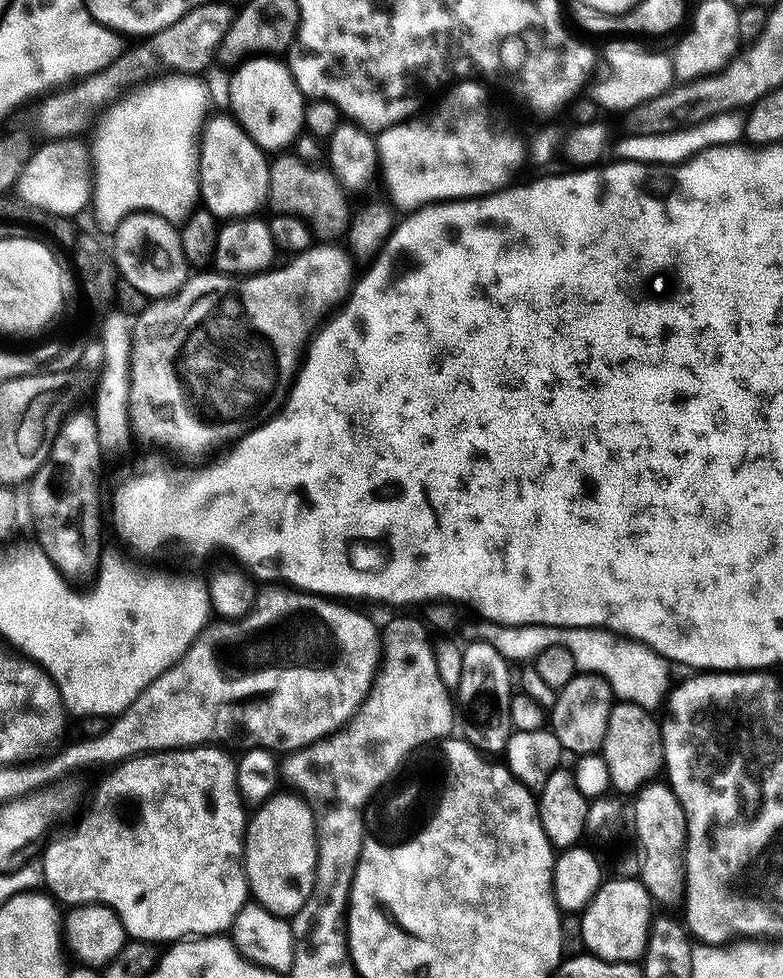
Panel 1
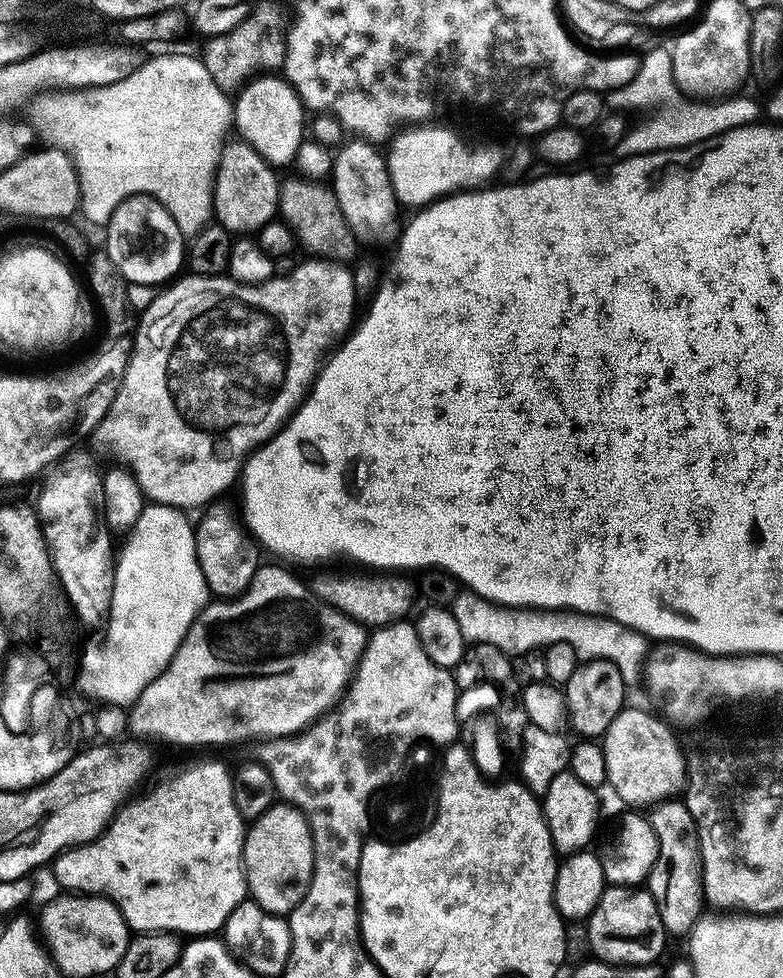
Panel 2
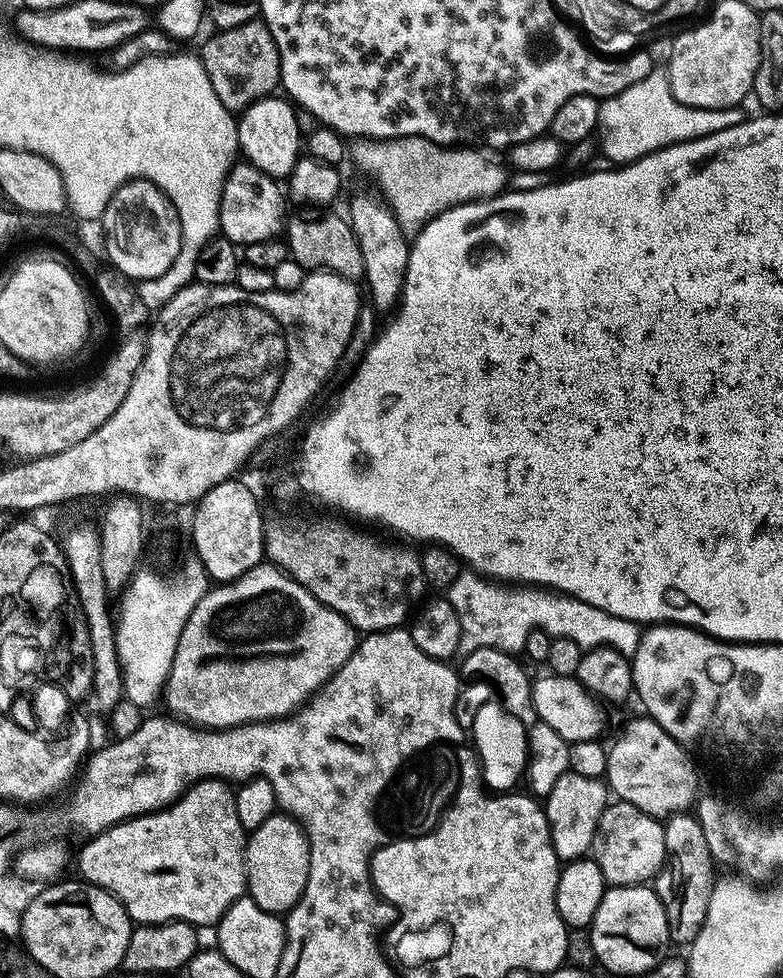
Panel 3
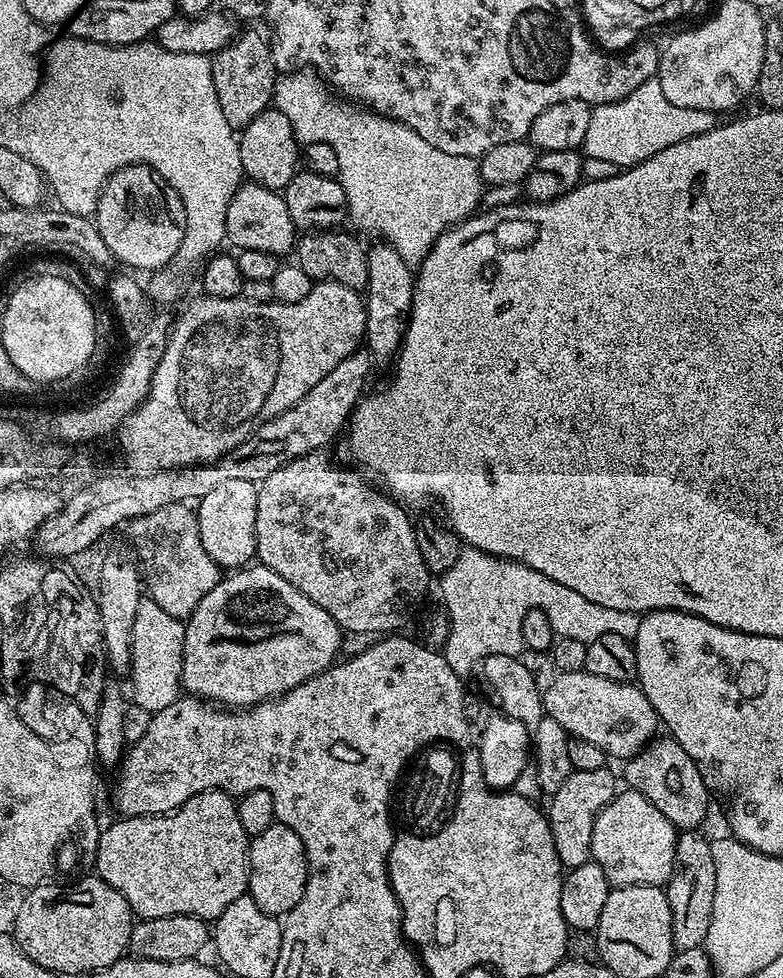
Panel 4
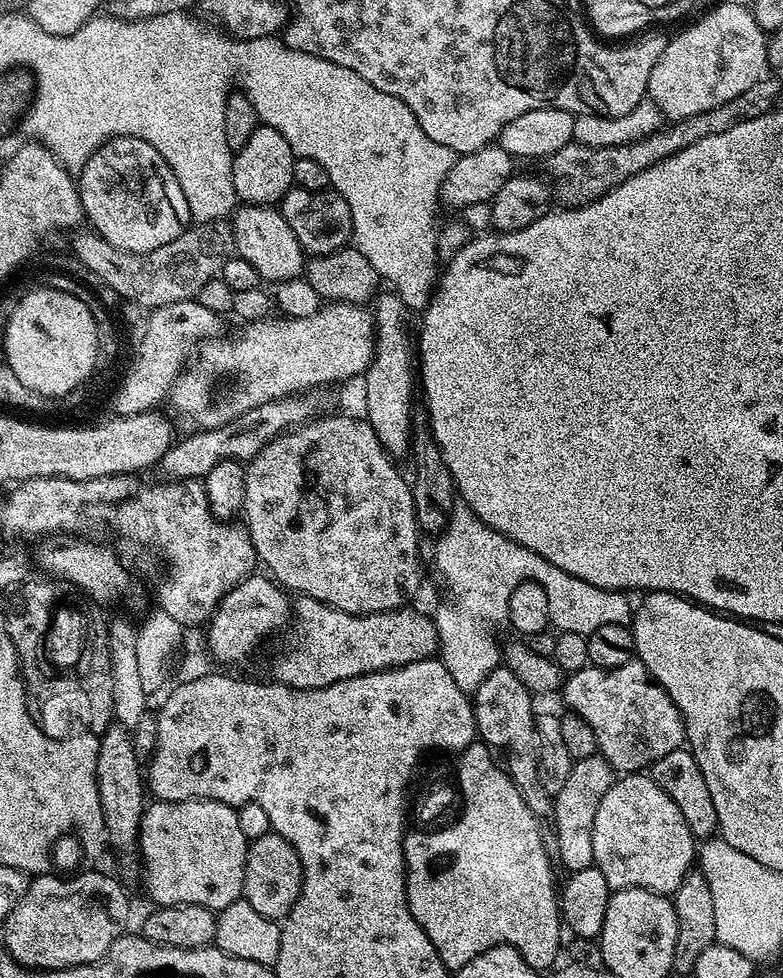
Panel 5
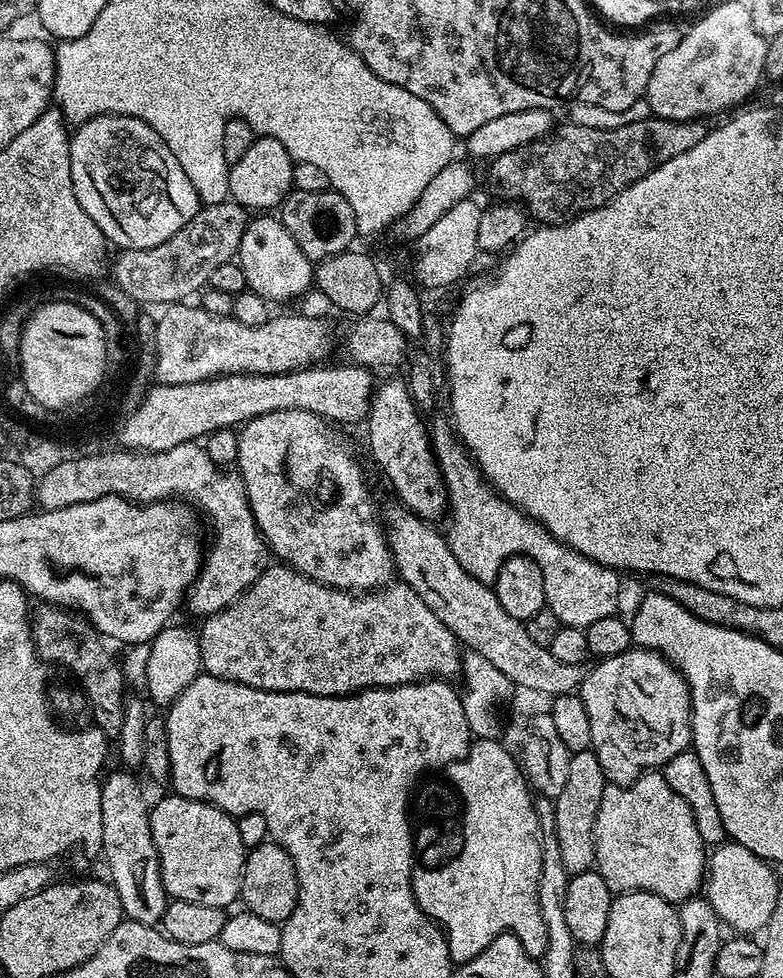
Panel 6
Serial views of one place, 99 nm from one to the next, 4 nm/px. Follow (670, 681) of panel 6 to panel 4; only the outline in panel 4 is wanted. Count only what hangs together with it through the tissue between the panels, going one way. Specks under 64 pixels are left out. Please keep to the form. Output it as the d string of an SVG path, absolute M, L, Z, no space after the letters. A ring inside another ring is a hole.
M586 671L562 672L553 677L542 692L545 713L565 728L569 737L602 746L610 758L617 756L620 762L631 760L652 743L659 733L656 731L661 731L660 715L635 683L602 678Z

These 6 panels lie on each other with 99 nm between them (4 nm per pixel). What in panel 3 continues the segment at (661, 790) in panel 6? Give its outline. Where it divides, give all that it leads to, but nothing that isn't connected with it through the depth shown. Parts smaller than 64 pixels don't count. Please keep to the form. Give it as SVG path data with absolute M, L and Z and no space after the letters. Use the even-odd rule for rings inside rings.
M625 800L609 803L598 822L591 855L598 862L605 885L644 884L651 881L664 864L666 838L663 823L657 817L630 806Z

